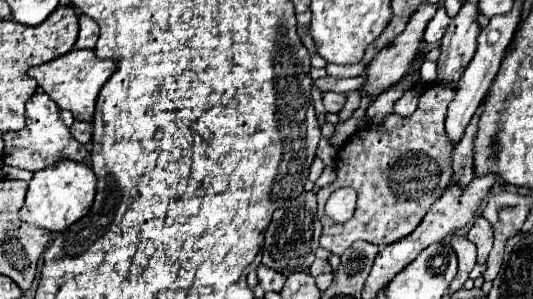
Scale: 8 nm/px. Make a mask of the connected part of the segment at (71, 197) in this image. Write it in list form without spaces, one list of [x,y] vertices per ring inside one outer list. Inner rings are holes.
[[[64,159],[58,161],[56,165],[50,165],[34,173],[34,177],[28,183],[24,207],[18,211],[18,215],[28,225],[42,227],[52,233],[64,231],[90,211],[94,195],[96,195],[96,175],[92,167]]]

